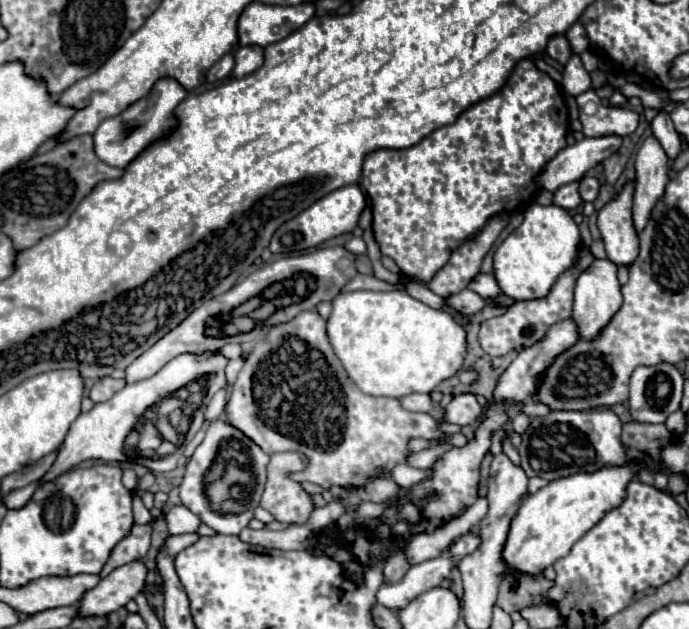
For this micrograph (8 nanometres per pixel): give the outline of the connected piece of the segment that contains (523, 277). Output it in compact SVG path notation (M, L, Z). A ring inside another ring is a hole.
M530 204L524 212L524 222L494 248L494 278L502 294L514 300L534 300L550 292L554 280L574 264L580 232L572 216L556 206Z

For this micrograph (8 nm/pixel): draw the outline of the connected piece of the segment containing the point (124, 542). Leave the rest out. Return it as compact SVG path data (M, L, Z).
M134 524L130 534L126 538L122 538L116 548L112 550L106 566L102 568L100 576L106 578L112 570L128 564L128 562L134 562L134 560L142 560L150 548L150 534L152 534L152 526L150 524L144 524L144 526L138 526Z

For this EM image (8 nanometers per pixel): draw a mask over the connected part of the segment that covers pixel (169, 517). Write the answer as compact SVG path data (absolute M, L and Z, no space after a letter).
M172 506L166 510L166 522L170 534L184 534L184 532L196 532L200 526L200 518L190 512L186 506Z

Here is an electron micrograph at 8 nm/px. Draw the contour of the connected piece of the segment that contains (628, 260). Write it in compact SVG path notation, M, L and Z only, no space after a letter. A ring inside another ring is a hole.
M626 182L622 190L598 212L598 230L602 234L608 260L630 266L638 256L638 234L632 224L634 182Z

